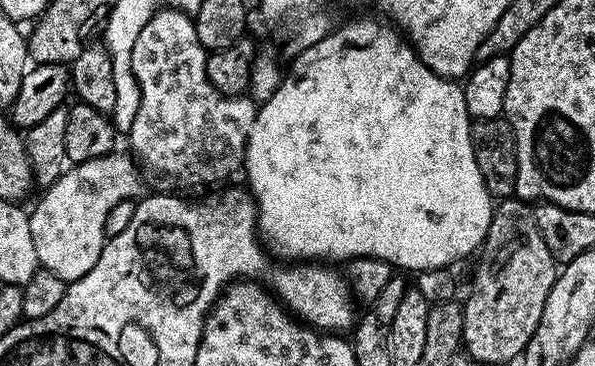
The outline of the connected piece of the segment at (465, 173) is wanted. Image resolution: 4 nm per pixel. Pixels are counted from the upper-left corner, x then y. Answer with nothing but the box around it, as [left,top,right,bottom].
[244,17,495,271]

